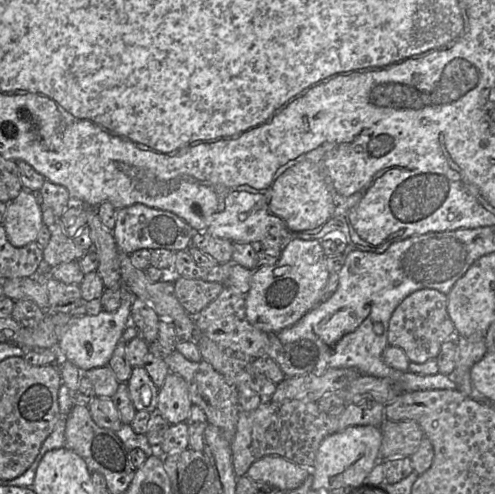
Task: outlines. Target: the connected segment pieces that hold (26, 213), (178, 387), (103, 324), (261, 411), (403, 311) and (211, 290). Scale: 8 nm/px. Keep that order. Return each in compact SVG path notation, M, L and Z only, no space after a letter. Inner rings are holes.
M24 189L7 204L3 223L9 242L24 247L36 241L44 226L41 203L37 193Z
M169 372L158 389L156 412L170 425L177 424L187 420L191 405L186 382L181 376Z
M123 284L121 304L115 312L100 311L96 315L84 315L71 320L59 339L58 346L66 359L82 372L108 366L111 356L122 340L122 334L131 322L131 308L135 296Z
M263 400L259 406L251 411L240 411L236 425L235 435L230 442L231 461L236 477L246 474L250 465L256 460L267 455L279 455L298 465L312 468L316 451L322 440L336 432L340 432L349 426L372 425L380 426L384 419L385 405L378 402L348 403L343 412L338 416L328 416L321 411L316 402L290 400L283 402L272 402Z
M420 289L408 295L394 310L388 327L388 345L401 348L410 362L436 358L441 345L454 339L455 326L447 312L448 297L436 289Z
M177 277L174 282L175 296L186 312L197 315L208 304L215 300L225 284L208 282L200 279Z

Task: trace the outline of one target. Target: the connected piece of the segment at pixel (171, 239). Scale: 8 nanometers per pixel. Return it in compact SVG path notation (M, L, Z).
M135 204L118 209L113 237L121 253L130 255L140 249L168 249L174 252L187 250L197 231L172 212Z

